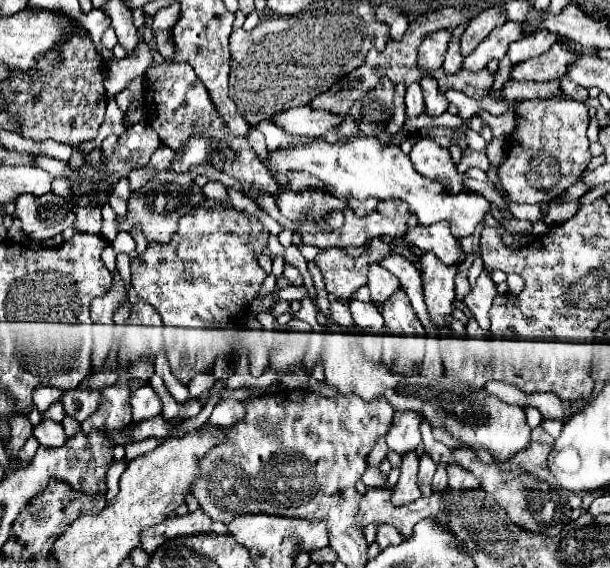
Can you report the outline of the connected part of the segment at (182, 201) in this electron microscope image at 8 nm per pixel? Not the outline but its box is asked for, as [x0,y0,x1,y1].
[116,182,204,244]

